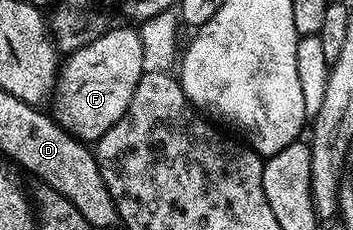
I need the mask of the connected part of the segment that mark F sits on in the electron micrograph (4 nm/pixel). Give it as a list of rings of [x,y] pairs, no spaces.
[[[122,27],[113,29],[107,35],[95,39],[95,43],[74,49],[68,54],[69,63],[64,64],[59,79],[59,93],[61,89],[61,105],[65,108],[63,124],[79,141],[95,143],[107,132],[113,124],[127,111],[131,103],[131,95],[135,95],[135,87],[139,83],[143,67],[143,43],[141,34],[136,28]]]

